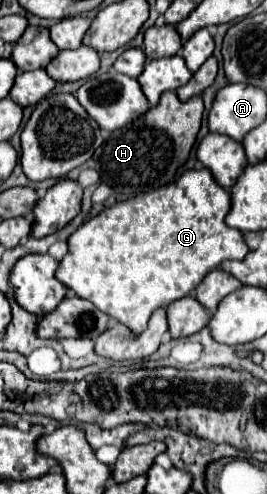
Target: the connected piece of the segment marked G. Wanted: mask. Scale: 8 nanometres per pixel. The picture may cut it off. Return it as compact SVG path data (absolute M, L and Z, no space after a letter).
M208 169L186 171L178 181L162 189L116 203L114 207L88 219L68 239L68 253L60 261L56 277L78 297L90 299L100 311L118 319L134 333L140 333L148 327L148 319L154 309L168 307L172 301L190 295L208 271L216 269L222 261L246 257L248 247L244 243L244 235L224 223L230 207L230 193L214 181Z

